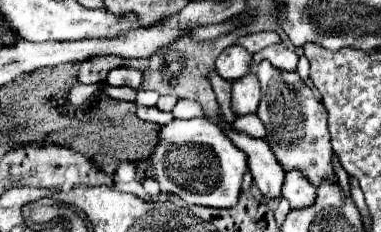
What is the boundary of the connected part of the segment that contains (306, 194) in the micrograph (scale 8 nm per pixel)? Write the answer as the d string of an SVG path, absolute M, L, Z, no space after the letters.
M298 169L284 173L282 197L286 197L290 201L292 209L310 205L314 201L314 191L316 191L316 187L310 185L310 181Z

